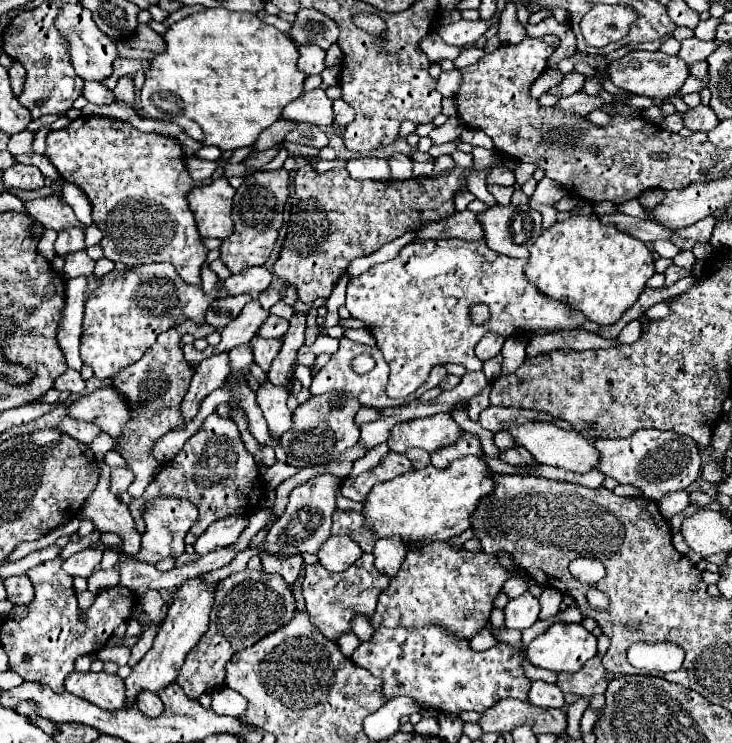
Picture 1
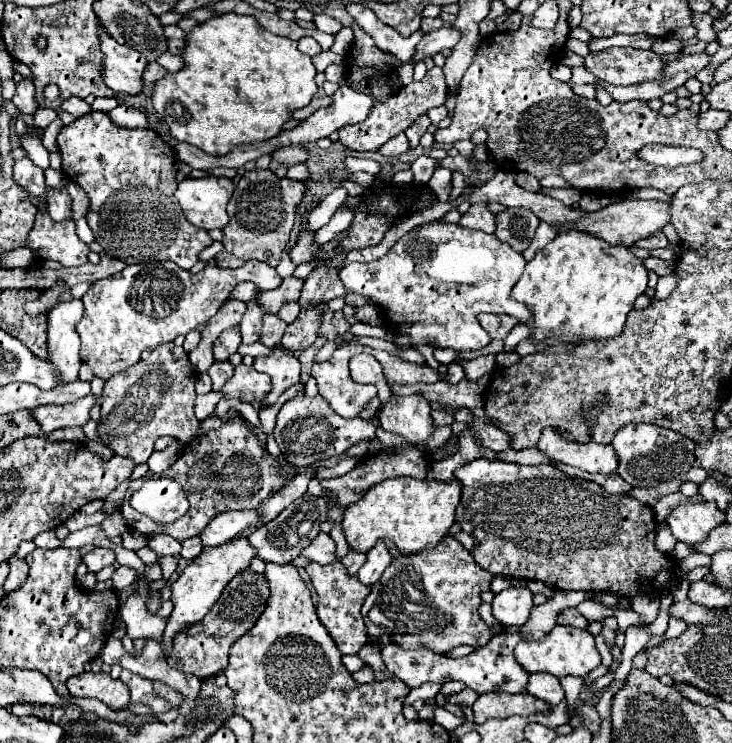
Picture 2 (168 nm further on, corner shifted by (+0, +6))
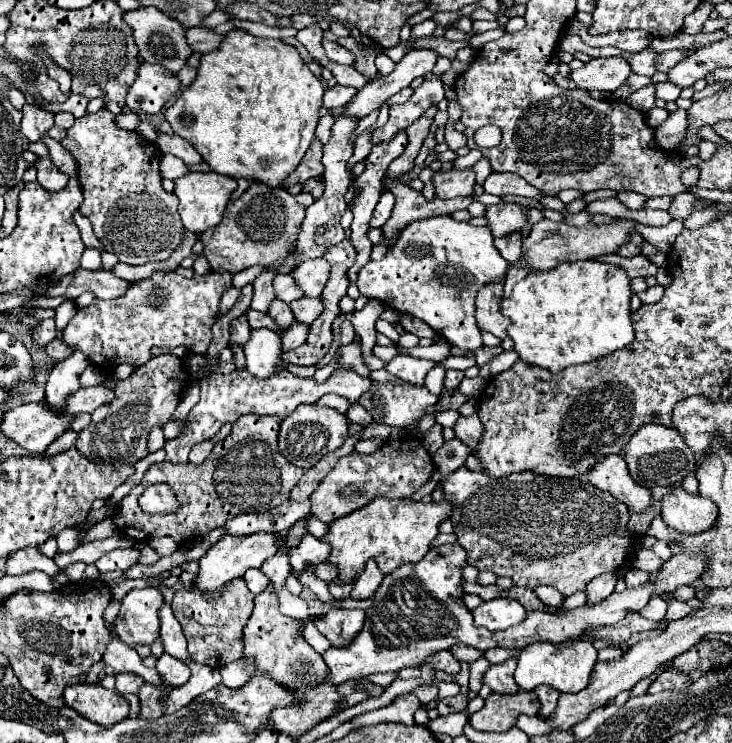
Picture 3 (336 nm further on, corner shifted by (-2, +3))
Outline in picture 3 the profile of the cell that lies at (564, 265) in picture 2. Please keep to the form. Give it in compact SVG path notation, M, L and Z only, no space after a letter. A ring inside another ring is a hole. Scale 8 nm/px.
M577 260L561 262L551 270L533 270L517 286L511 296L501 300L503 314L511 320L507 334L515 342L515 352L521 360L537 364L551 372L559 372L573 364L585 364L597 360L599 356L611 354L625 348L633 340L633 322L631 322L631 278L621 266L605 264L599 260Z

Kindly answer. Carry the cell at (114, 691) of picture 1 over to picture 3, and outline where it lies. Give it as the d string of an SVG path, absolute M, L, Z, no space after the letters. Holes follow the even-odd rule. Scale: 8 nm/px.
M71 684L65 688L63 698L75 712L103 726L111 726L129 716L129 702L119 692L107 690L101 684Z

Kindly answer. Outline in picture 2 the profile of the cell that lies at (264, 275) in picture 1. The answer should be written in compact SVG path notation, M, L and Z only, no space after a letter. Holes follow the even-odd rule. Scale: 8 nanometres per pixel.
M247 261L237 269L207 265L197 275L191 275L173 263L141 263L95 281L83 295L85 313L77 323L81 359L95 371L95 377L107 381L115 373L135 365L145 349L173 341L175 337L187 335L199 325L209 323L241 281L253 281L261 291L271 291L277 289L283 279L265 263Z

